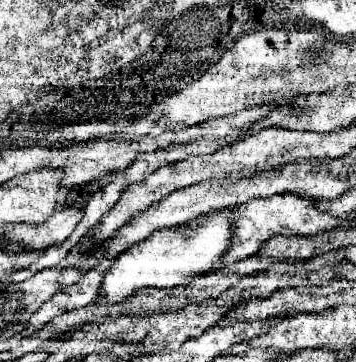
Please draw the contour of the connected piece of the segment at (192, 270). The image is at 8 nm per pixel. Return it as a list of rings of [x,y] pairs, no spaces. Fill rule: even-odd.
[[[229,208],[225,210],[211,210],[205,214],[207,224],[203,224],[197,232],[189,238],[185,234],[177,234],[177,228],[161,228],[155,230],[143,242],[125,250],[113,268],[107,272],[101,288],[99,302],[121,302],[131,294],[137,294],[143,288],[173,288],[173,286],[187,286],[191,280],[205,272],[217,272],[221,254],[229,248],[231,228],[233,228],[233,214]]]

